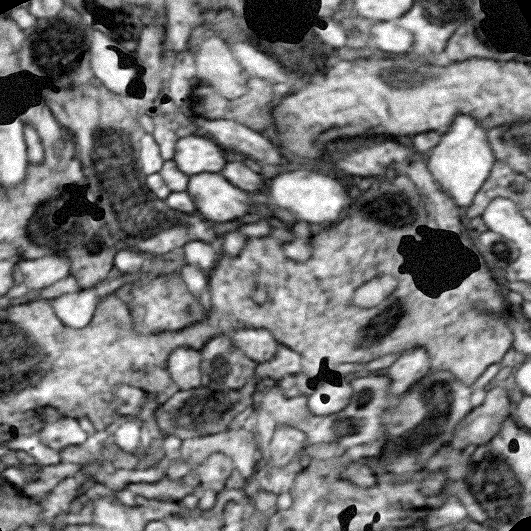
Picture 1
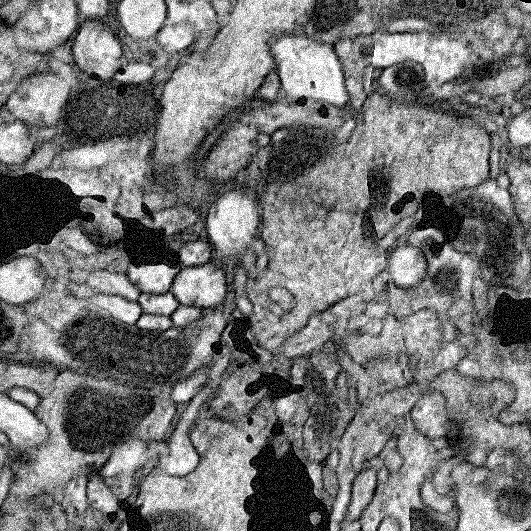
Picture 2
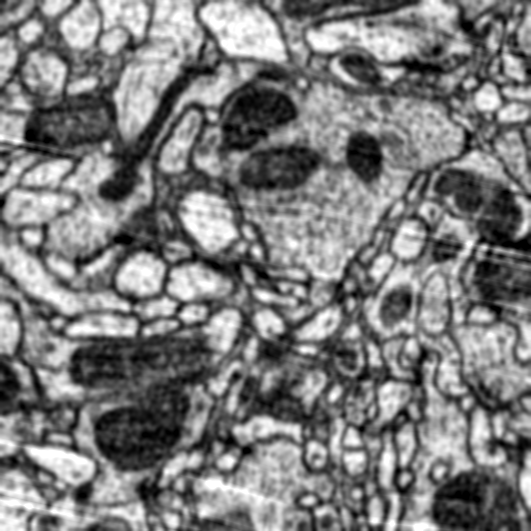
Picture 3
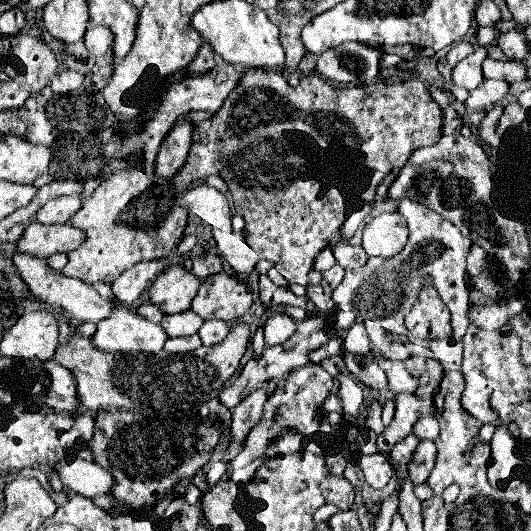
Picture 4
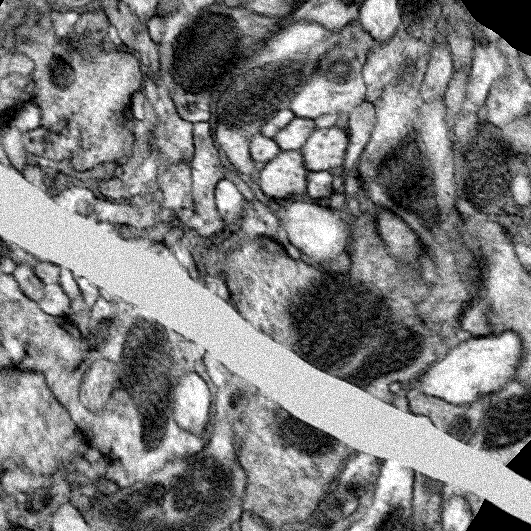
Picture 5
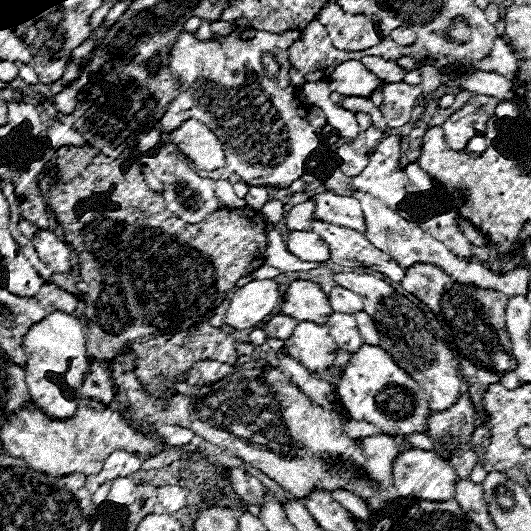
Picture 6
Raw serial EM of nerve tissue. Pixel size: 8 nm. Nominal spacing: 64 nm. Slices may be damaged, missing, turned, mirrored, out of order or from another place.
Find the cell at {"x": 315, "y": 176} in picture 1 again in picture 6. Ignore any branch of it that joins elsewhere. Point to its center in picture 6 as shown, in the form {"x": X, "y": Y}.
{"x": 253, "y": 300}

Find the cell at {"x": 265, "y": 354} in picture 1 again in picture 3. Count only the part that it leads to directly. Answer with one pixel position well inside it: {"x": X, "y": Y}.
{"x": 330, "y": 320}

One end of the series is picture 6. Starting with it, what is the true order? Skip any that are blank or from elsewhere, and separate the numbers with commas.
6, 5, 4, 3, 2, 1

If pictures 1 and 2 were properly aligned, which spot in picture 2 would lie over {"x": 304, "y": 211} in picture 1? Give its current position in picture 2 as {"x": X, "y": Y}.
{"x": 239, "y": 231}

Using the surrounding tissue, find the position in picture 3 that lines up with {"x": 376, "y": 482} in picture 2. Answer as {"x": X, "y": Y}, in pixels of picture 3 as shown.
{"x": 416, "y": 428}

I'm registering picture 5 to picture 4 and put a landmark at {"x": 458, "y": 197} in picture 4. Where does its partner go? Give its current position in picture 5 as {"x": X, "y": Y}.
{"x": 179, "y": 491}

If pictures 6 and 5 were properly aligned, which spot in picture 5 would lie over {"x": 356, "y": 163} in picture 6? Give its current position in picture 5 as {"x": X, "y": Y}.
{"x": 139, "y": 207}

